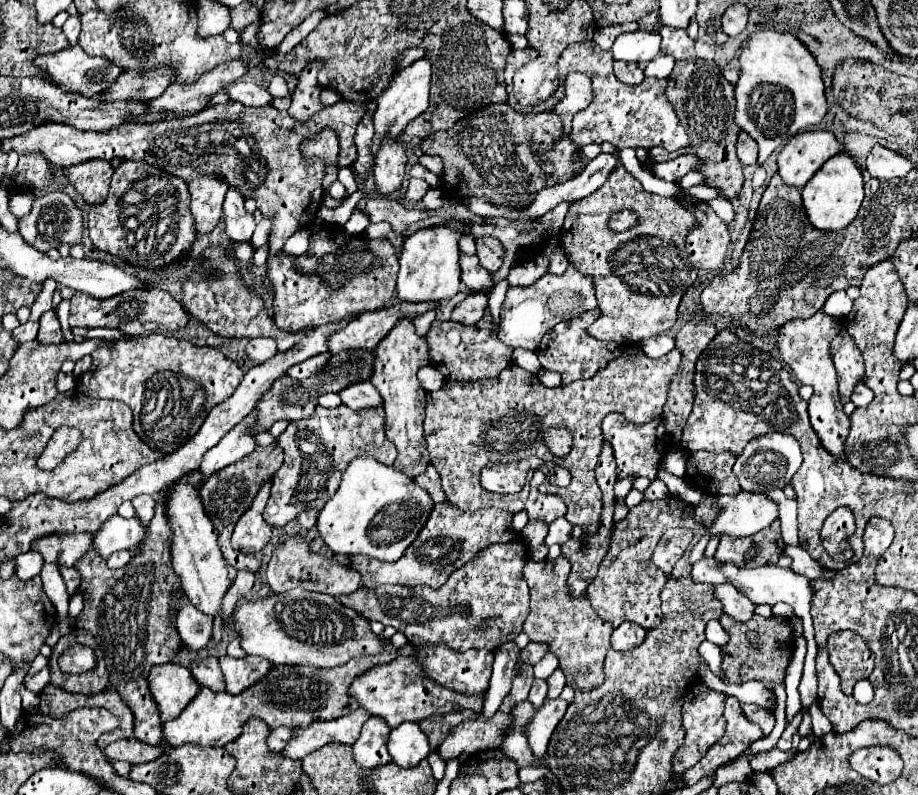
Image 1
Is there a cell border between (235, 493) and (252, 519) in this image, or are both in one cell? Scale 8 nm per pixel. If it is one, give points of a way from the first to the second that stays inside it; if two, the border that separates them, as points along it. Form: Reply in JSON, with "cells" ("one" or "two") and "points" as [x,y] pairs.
{"cells":"two","points":[[254,554],[243,554],[236,551],[231,546],[231,536],[238,519],[253,503],[261,484],[271,479]]}

